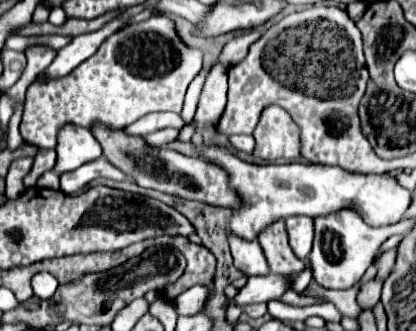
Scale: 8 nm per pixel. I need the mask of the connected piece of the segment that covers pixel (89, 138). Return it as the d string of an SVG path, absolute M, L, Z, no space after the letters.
M63 125L57 133L57 165L51 173L39 177L37 187L59 189L59 175L65 171L73 171L91 159L101 157L101 145L95 141L89 129L79 125Z

